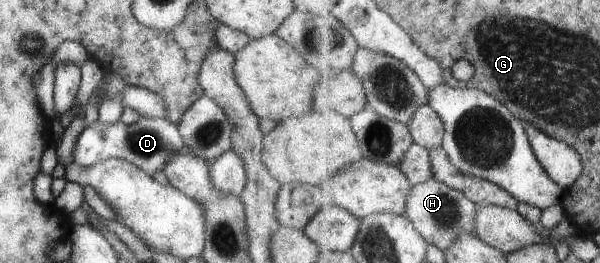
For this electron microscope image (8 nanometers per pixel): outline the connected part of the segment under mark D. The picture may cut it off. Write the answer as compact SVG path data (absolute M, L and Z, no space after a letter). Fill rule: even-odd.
M140 116L136 122L127 125L120 120L116 123L107 124L96 119L76 136L71 161L82 167L88 167L97 161L118 158L133 163L148 175L152 175L154 171L162 169L164 162L167 162L168 155L176 152L191 154L189 148L184 145L176 125L164 117Z

